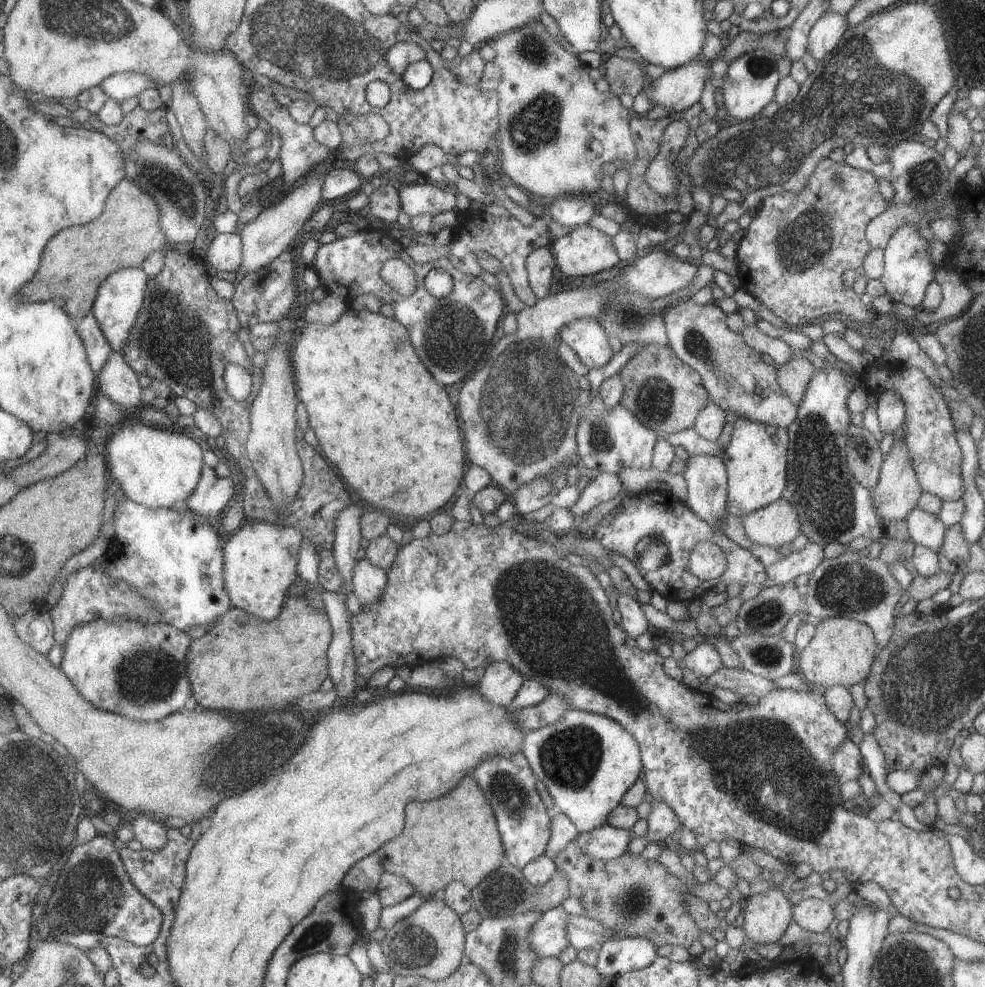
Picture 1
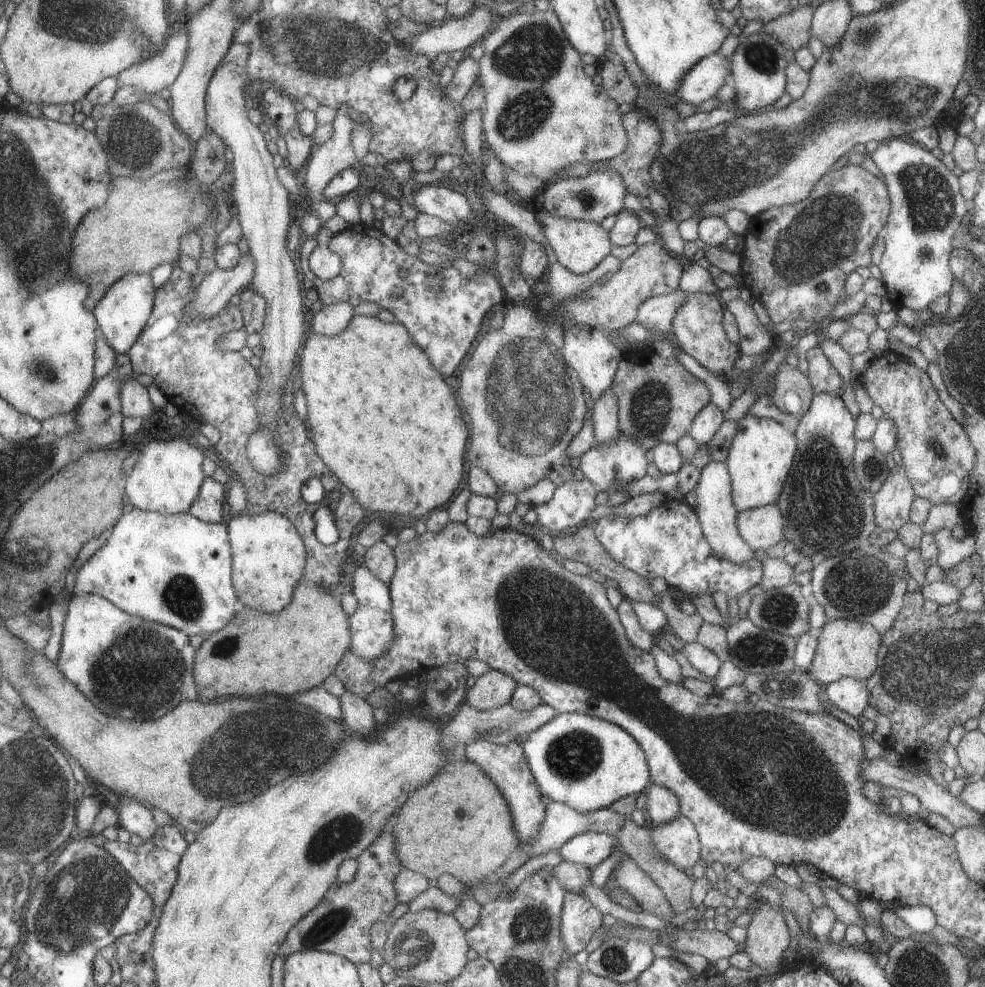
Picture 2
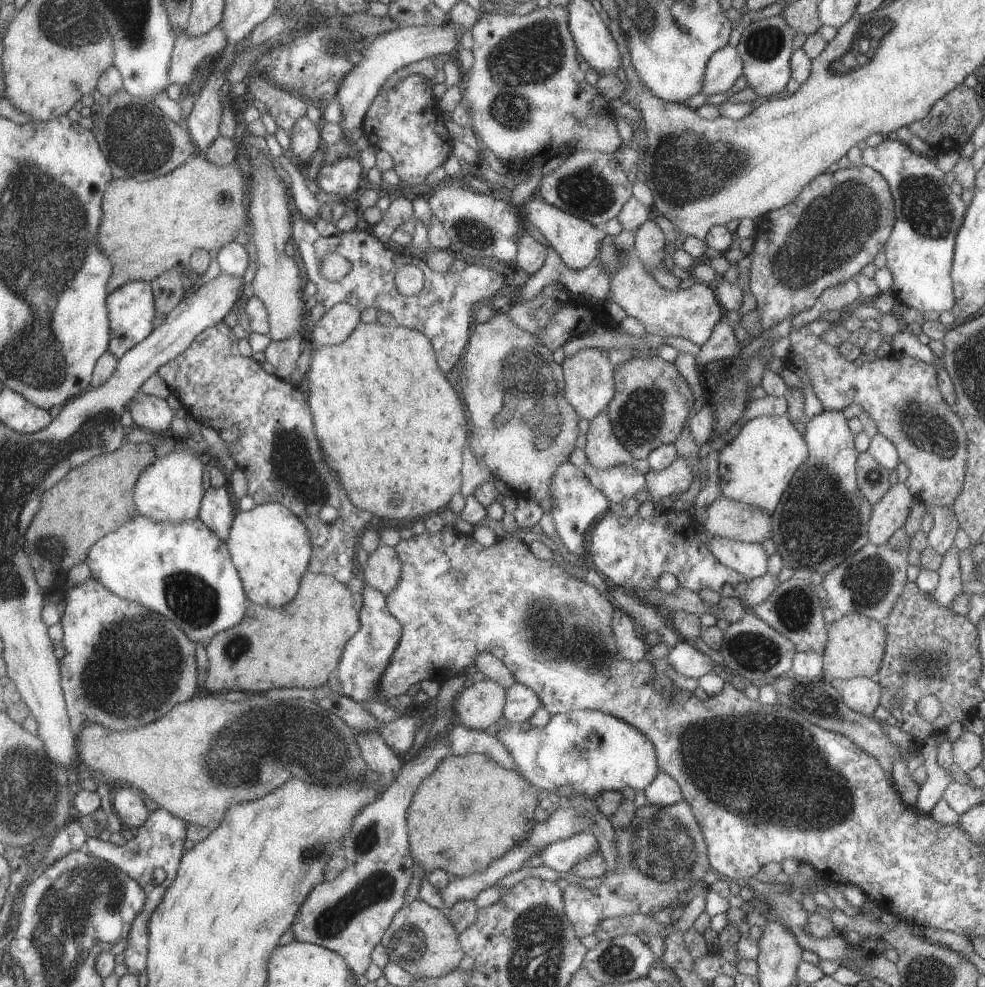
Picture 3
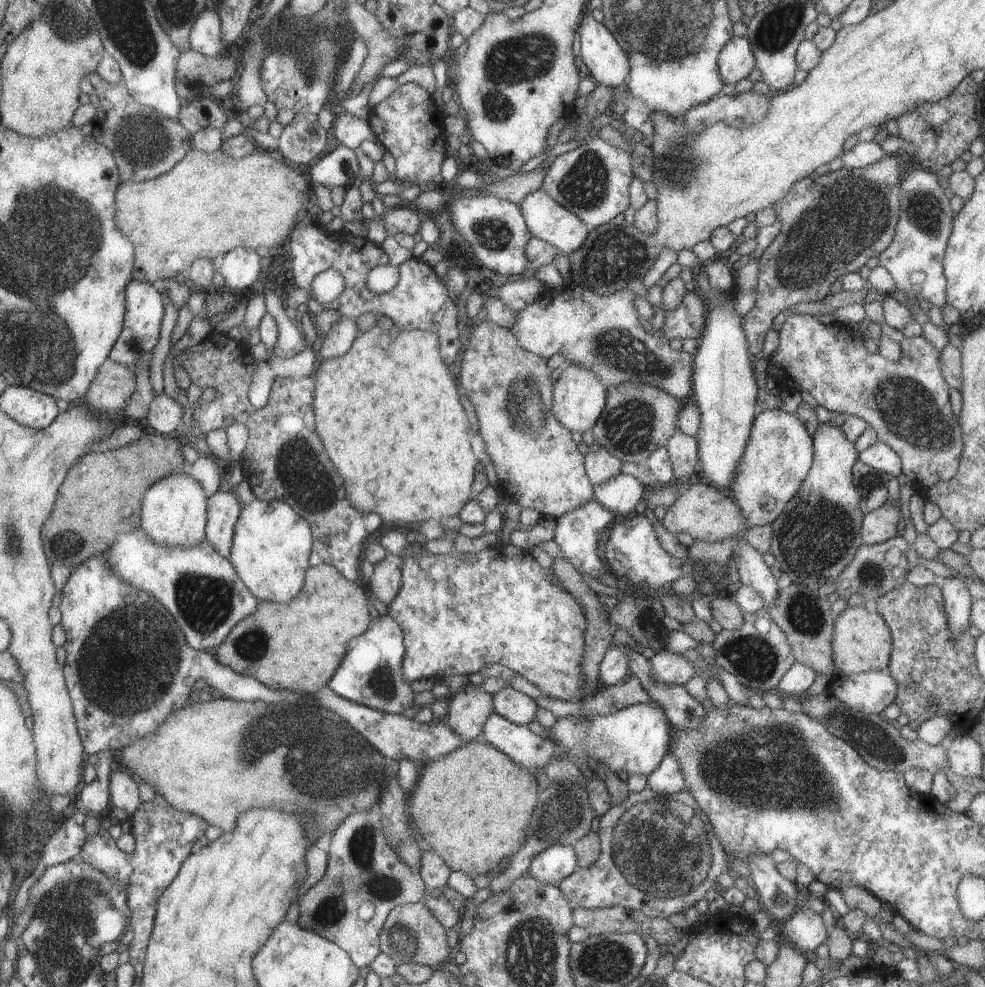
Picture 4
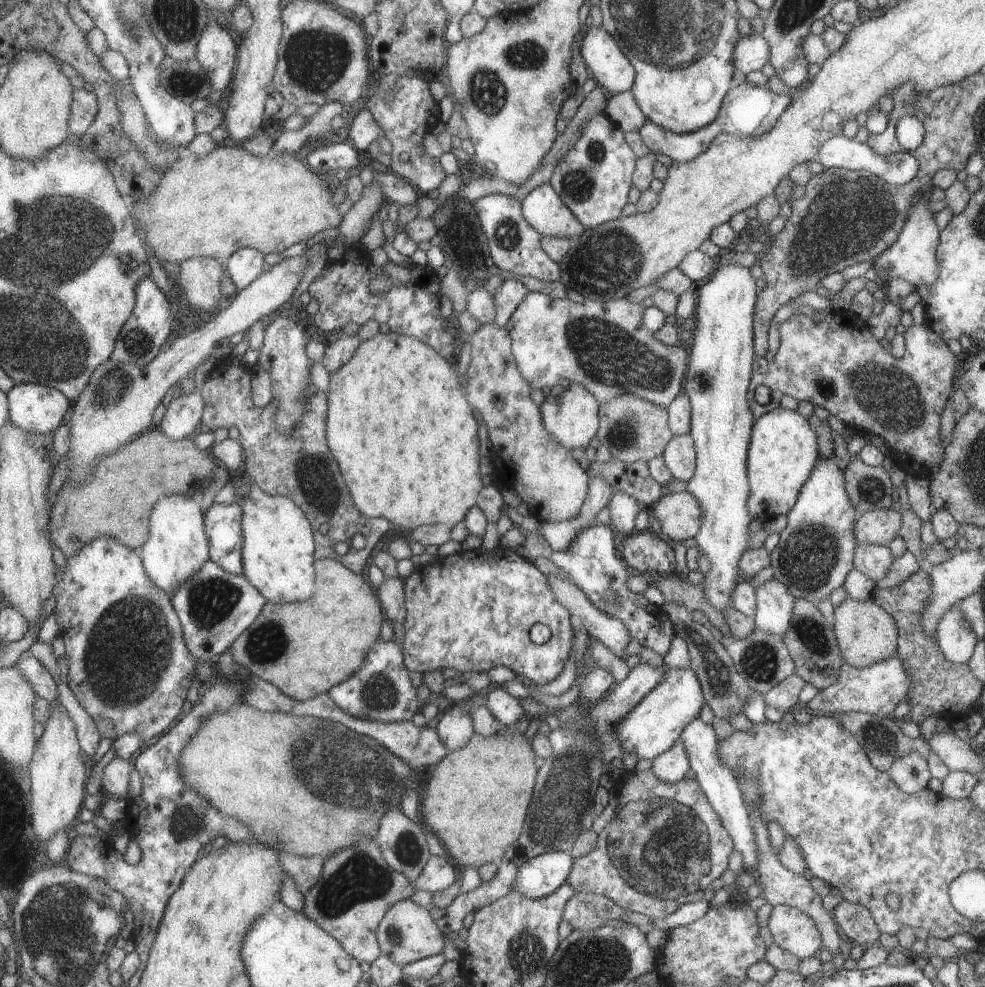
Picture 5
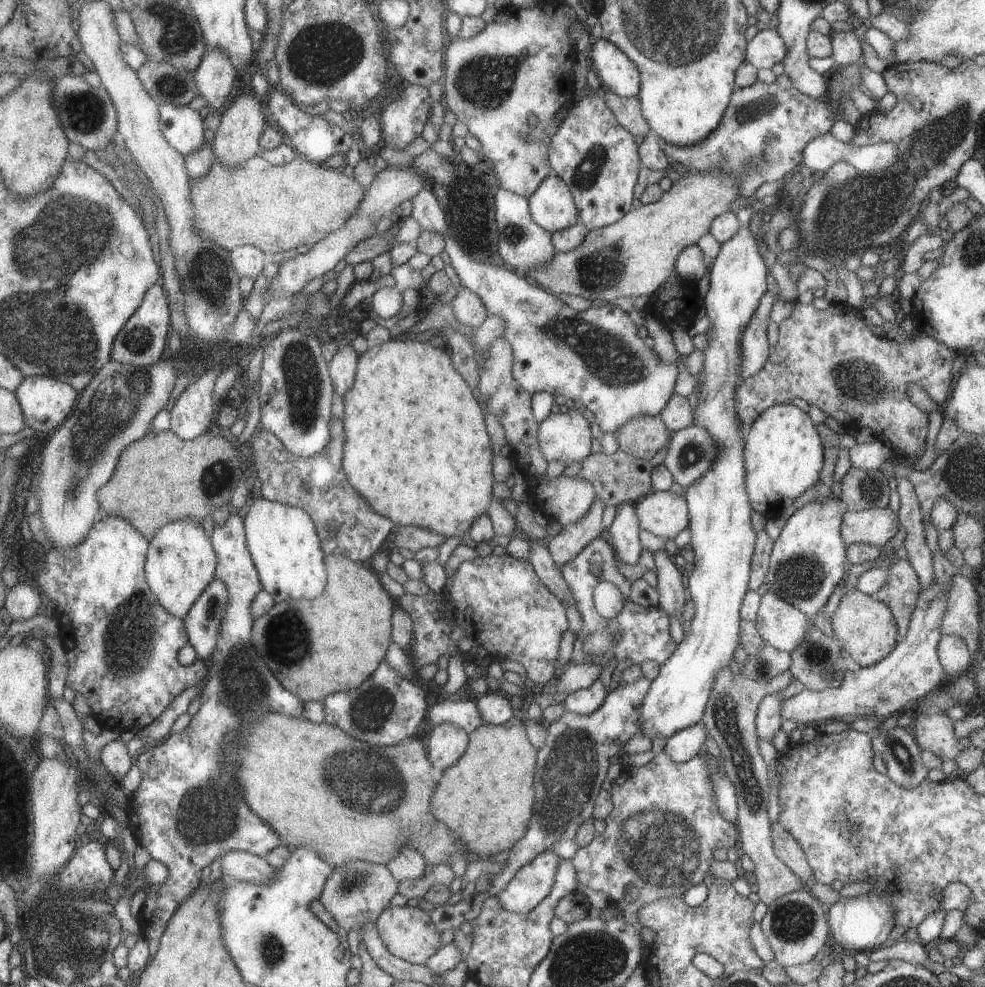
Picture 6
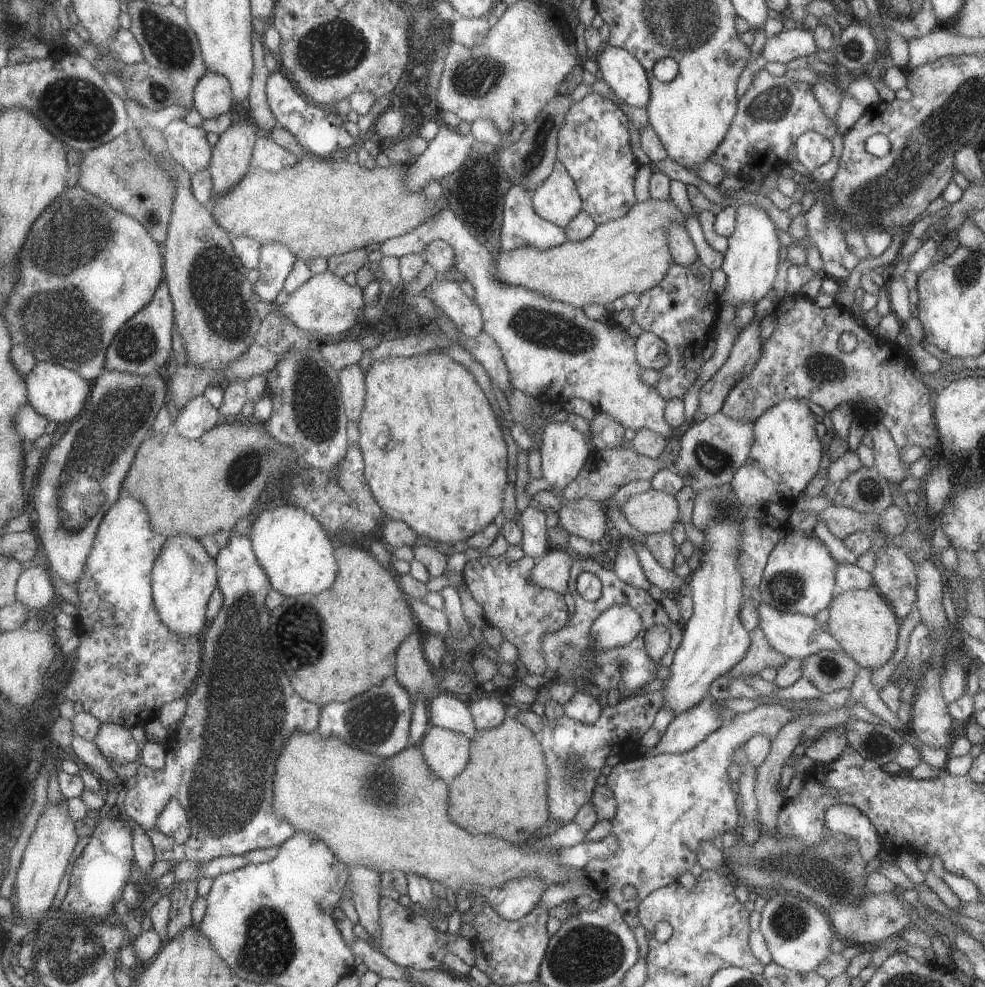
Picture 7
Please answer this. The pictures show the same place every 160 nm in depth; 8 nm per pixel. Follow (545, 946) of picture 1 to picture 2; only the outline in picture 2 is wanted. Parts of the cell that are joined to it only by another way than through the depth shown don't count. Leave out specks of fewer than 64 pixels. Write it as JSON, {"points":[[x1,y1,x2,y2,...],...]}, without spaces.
{"points":[[566,892,558,928,565,952,574,955,583,951,594,931,601,926,601,916,584,894]]}

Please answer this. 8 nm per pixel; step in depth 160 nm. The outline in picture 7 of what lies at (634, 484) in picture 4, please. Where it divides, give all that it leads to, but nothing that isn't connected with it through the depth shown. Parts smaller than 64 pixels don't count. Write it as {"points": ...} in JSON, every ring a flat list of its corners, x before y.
{"points":[[627,540,620,541,612,556,615,560,613,562,615,565,613,566,613,572,625,584,649,592,651,584,645,579,642,569,639,567,637,554,635,554,633,546]]}

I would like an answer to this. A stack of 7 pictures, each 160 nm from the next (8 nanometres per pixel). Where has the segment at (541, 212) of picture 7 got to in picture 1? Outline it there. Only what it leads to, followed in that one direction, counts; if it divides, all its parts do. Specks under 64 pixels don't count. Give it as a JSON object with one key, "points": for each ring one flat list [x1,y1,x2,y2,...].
{"points":[[585,224,570,234,552,239,550,251,565,276,597,274,617,264,612,237]]}

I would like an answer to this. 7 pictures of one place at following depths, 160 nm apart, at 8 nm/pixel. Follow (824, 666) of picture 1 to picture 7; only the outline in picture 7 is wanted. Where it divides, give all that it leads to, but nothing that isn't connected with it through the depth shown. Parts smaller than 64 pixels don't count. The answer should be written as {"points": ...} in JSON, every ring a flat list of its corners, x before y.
{"points":[[874,587,836,591,828,609,828,634,859,667,873,669,885,664,895,653,900,620]]}

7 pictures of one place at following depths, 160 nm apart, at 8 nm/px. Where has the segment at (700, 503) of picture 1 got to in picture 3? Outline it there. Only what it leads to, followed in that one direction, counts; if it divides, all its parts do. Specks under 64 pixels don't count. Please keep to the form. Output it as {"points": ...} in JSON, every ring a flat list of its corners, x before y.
{"points":[[708,534,706,547,721,564,740,572,748,580,767,572,768,554,759,543,742,543]]}

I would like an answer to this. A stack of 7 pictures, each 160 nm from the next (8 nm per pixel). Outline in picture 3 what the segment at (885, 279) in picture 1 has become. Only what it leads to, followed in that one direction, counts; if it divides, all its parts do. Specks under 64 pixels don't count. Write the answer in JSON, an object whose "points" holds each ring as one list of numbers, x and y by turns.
{"points":[[886,137,876,146,867,146,862,151,862,164,876,170,886,180,894,202,895,222,883,246,885,268,892,276,891,296,902,306,911,306,920,313,926,310,937,313,949,310,955,300,950,277,954,238,961,226,966,204,949,189,944,173,932,156,919,154,895,137]]}

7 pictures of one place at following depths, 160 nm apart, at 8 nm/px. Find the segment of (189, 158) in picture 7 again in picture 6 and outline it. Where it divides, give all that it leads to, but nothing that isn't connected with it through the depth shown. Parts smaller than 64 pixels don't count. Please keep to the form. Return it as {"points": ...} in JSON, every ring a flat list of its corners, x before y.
{"points":[[160,104,160,123,165,138,187,156,201,146,204,125,201,114,188,105]]}

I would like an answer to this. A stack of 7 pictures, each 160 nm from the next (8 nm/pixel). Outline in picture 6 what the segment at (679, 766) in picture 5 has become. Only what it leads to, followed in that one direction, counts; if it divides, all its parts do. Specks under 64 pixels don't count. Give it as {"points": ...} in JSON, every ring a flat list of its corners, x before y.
{"points":[[702,722,695,723,686,729,674,732,662,749,671,762,681,764,698,754,704,744,706,730]]}

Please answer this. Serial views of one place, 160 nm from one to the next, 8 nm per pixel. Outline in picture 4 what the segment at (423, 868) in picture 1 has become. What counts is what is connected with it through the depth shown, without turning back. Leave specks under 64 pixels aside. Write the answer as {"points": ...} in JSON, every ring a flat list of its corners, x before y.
{"points":[[480,737,473,741,464,742,458,749,446,755,437,756,436,759,427,761,420,769,415,789,408,800,408,811,420,835,424,838,424,841,429,844,428,848,430,851,439,856,441,860,444,860,451,871,459,870,459,872,463,872,463,874,467,874,471,879,474,879,475,877,481,876,481,874,487,874,490,870,495,870,497,864,502,861,502,858,516,853,517,850,523,846,526,830,529,828,529,819,538,799,539,787,535,776,522,771,512,760,509,760,505,754,497,750,492,744,480,739]]}

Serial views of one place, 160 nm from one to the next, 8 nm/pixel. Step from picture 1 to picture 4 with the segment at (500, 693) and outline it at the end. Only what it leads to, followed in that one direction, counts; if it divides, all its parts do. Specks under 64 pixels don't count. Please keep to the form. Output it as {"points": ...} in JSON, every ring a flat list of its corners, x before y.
{"points":[[466,684,451,698,444,722,464,741,473,741,481,736,489,715,495,713,493,707,489,693,480,686]]}

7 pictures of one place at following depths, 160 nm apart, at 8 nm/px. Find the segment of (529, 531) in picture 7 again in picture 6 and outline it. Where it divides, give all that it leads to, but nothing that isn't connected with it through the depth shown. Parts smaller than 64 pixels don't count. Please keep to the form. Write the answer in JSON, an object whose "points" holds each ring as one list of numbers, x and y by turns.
{"points":[[536,539,528,540,530,547,530,565,533,567,535,574,539,577,542,585,557,598,561,604,574,604,576,600,569,590,567,583,564,581,560,570,552,561,545,541]]}

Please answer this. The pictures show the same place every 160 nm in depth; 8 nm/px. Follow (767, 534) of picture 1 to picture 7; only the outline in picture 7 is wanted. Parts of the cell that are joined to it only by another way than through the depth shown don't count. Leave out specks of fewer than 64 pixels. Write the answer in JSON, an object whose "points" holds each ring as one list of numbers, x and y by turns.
{"points":[[654,489,627,497,621,510,627,524,643,535,670,532,679,520,674,496]]}

